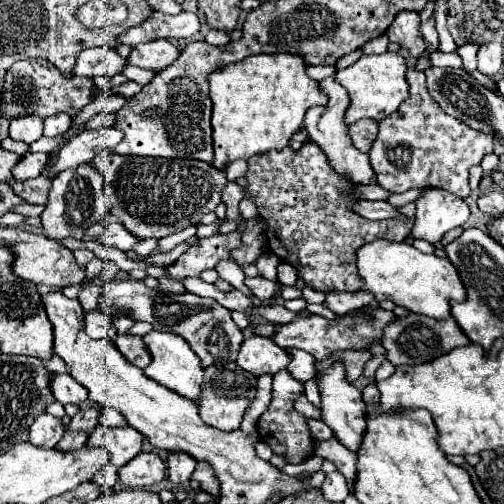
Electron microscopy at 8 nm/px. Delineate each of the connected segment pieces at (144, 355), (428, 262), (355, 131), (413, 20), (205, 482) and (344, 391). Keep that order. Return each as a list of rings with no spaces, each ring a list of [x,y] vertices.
[[[118,335],[118,339],[114,341],[114,345],[136,367],[144,369],[150,363],[150,353],[146,351],[144,339],[140,335]]]
[[[372,241],[358,249],[358,273],[364,279],[364,289],[376,295],[376,301],[390,299],[396,305],[410,309],[412,313],[428,315],[434,319],[448,319],[452,301],[466,301],[466,287],[456,267],[446,257],[424,255],[408,243]]]
[[[362,119],[354,125],[350,125],[352,143],[362,153],[370,153],[370,147],[372,147],[376,135],[378,135],[378,121],[374,121],[374,119]]]
[[[402,11],[402,13],[398,13],[394,23],[386,31],[390,41],[398,43],[400,47],[406,47],[410,51],[410,55],[416,59],[426,53],[426,43],[418,31],[418,23],[420,23],[418,13]]]
[[[198,461],[191,480],[195,480],[200,484],[200,488],[209,494],[218,496],[220,494],[220,486],[215,478],[213,469],[210,465],[203,461]]]
[[[334,361],[334,373],[326,373],[324,369],[316,371],[316,383],[318,383],[318,391],[322,397],[322,421],[334,431],[334,435],[346,445],[350,447],[350,451],[358,451],[364,429],[366,429],[366,409],[364,409],[364,401],[362,401],[362,393],[346,381],[346,369],[342,361]]]

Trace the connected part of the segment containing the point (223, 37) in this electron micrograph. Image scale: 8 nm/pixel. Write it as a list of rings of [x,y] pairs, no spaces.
[[[211,29],[206,35],[205,41],[211,45],[223,47],[230,42],[230,37],[223,31]]]

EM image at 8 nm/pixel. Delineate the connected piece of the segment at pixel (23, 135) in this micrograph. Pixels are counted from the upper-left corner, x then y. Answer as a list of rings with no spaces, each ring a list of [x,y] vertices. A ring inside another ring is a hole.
[[[22,115],[18,119],[10,121],[10,137],[16,141],[32,143],[42,137],[44,119],[38,115]]]

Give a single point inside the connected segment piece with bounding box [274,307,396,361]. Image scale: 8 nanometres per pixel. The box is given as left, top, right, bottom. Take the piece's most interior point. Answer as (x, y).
(359, 329)

